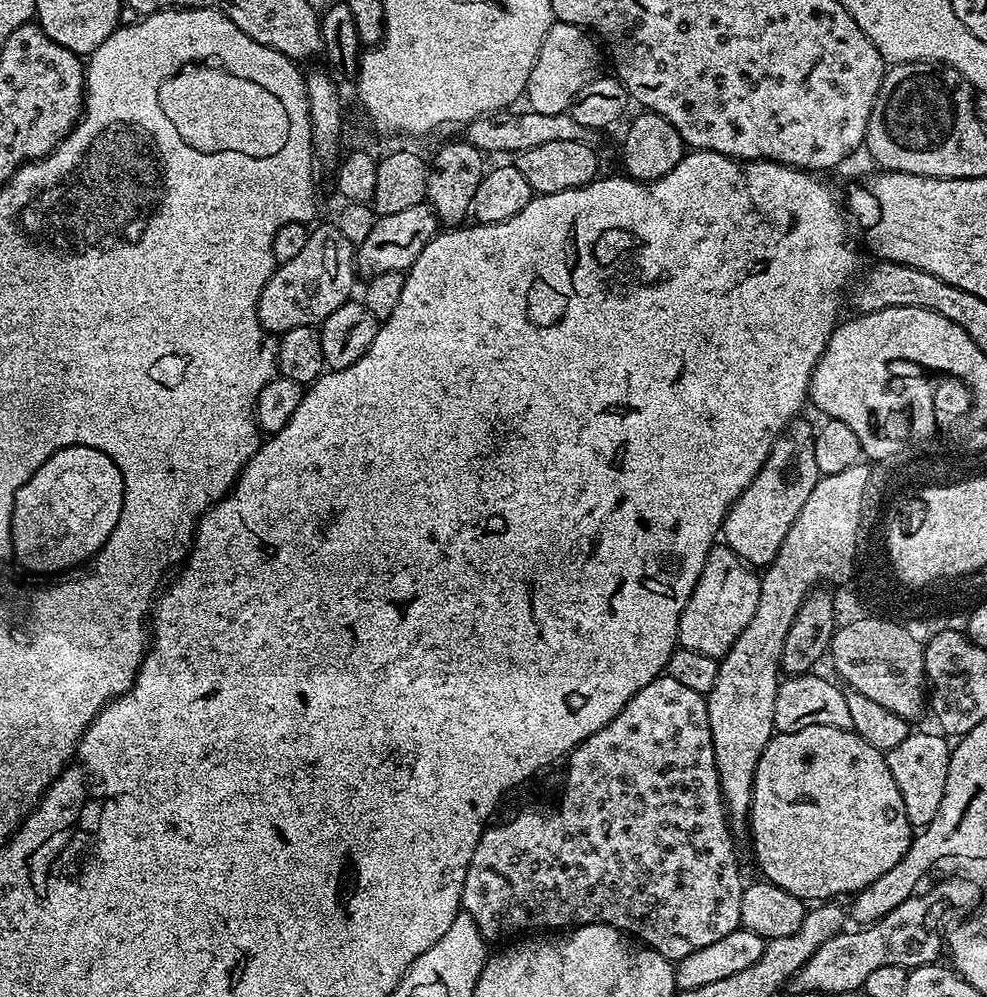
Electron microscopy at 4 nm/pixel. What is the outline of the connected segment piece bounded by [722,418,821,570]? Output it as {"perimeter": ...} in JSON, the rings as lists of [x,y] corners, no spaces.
{"perimeter":[[[797,418],[785,428],[782,435],[776,439],[762,470],[742,490],[742,494],[730,506],[730,510],[724,519],[722,529],[722,540],[727,548],[734,550],[738,558],[742,558],[744,563],[756,570],[767,568],[770,562],[778,554],[778,546],[782,546],[782,538],[786,538],[786,533],[790,526],[794,526],[794,518],[798,518],[798,513],[802,511],[802,506],[806,506],[806,498],[810,498],[810,490],[820,480],[820,471],[818,470],[818,461],[814,459],[814,438],[816,437],[813,425],[803,418]]]}

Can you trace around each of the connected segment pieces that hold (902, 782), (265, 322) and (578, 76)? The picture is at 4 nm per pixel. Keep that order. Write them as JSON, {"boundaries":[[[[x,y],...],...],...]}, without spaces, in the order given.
{"boundaries":[[[[909,731],[908,736],[902,738],[902,742],[898,742],[898,746],[886,754],[890,774],[898,786],[898,794],[902,794],[906,818],[916,830],[923,830],[927,824],[934,822],[934,814],[938,814],[942,794],[946,794],[946,770],[950,770],[952,757],[949,741],[939,731],[931,731]]],[[[335,223],[320,224],[308,233],[308,241],[302,254],[296,255],[295,258],[283,261],[273,272],[272,277],[268,279],[268,285],[262,290],[258,300],[258,318],[267,332],[273,334],[283,334],[290,330],[298,330],[298,326],[319,326],[324,323],[338,306],[342,306],[353,295],[352,287],[358,281],[356,271],[356,245],[342,234],[342,230]]],[[[554,22],[550,30],[546,30],[546,38],[542,42],[542,50],[538,50],[534,70],[530,70],[526,100],[532,103],[529,104],[531,111],[538,114],[568,112],[578,90],[601,75],[600,52],[602,56],[601,45],[585,29]]]]}

